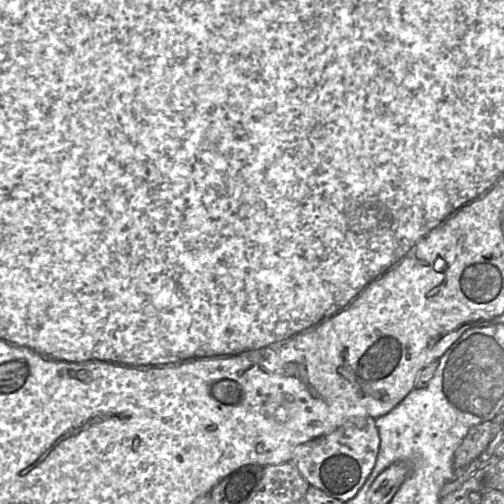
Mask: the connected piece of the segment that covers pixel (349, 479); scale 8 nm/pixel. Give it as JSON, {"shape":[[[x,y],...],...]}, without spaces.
{"shape":[[[355,417],[345,421],[334,431],[313,439],[300,446],[289,463],[292,463],[302,477],[313,487],[342,502],[351,500],[370,475],[378,454],[380,437],[372,417]]]}

